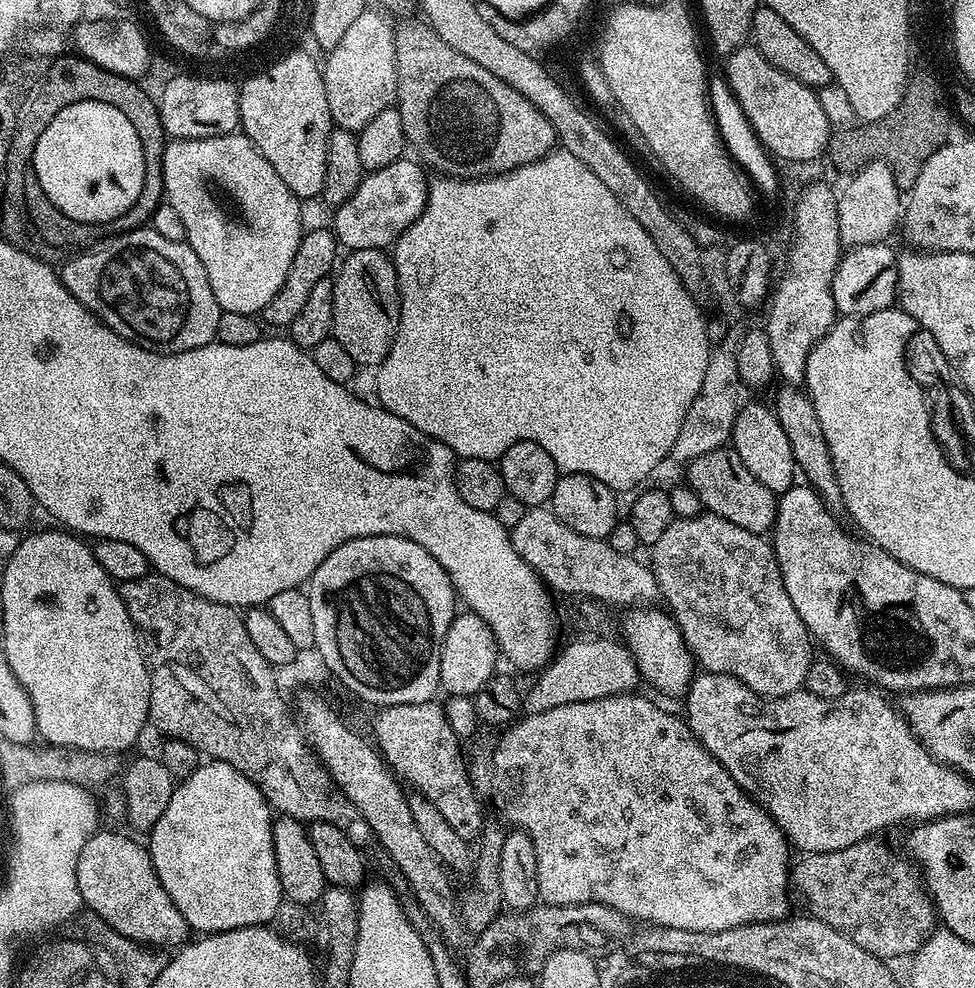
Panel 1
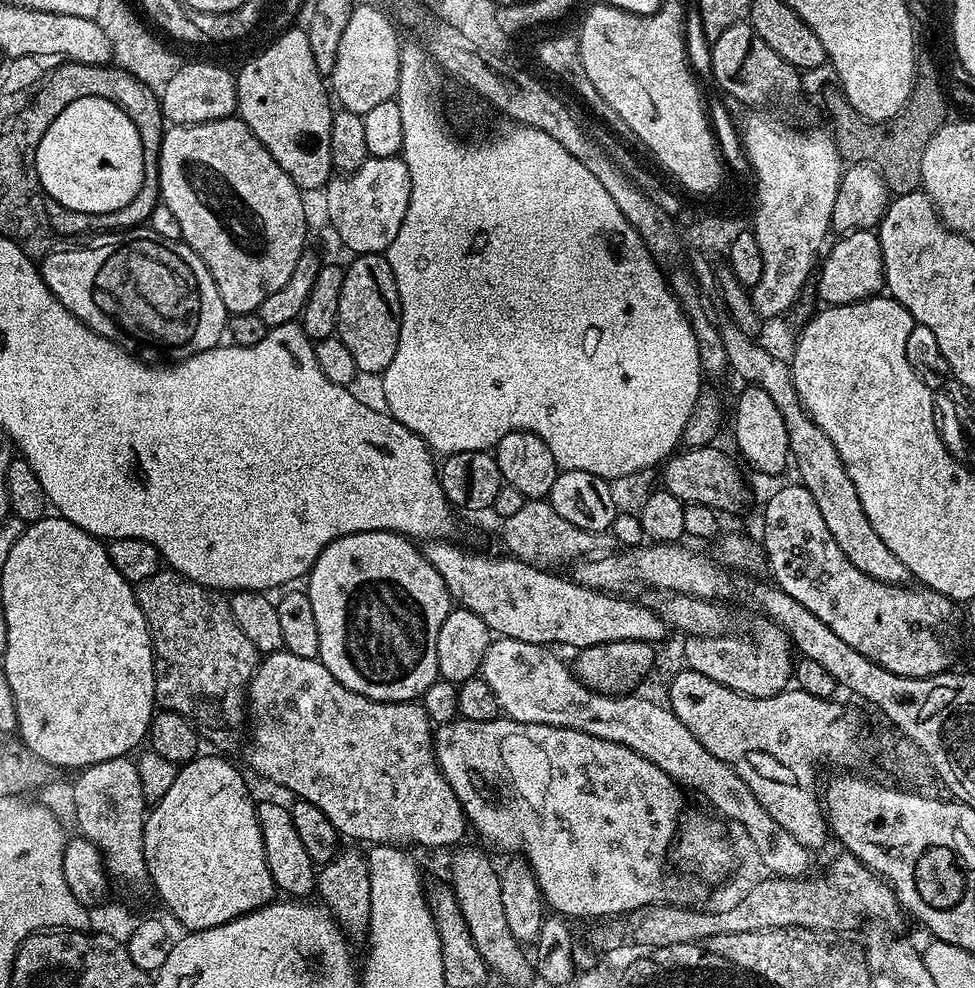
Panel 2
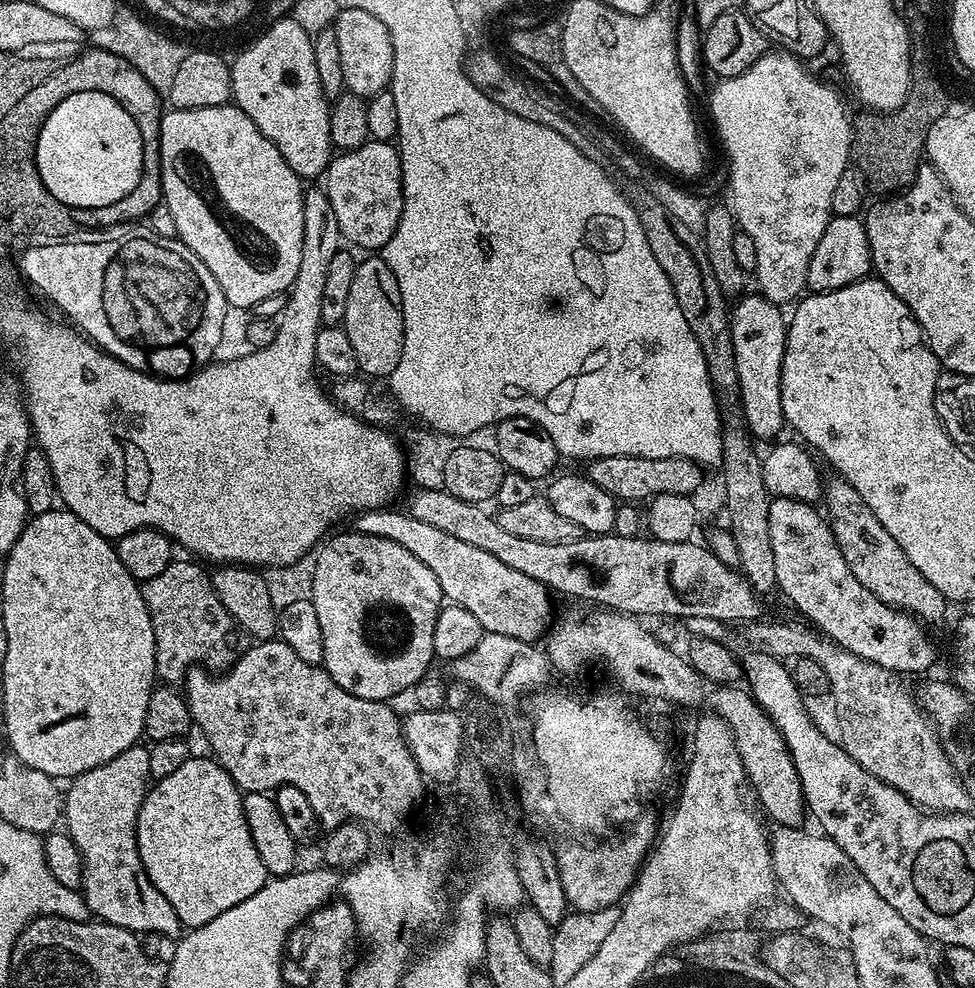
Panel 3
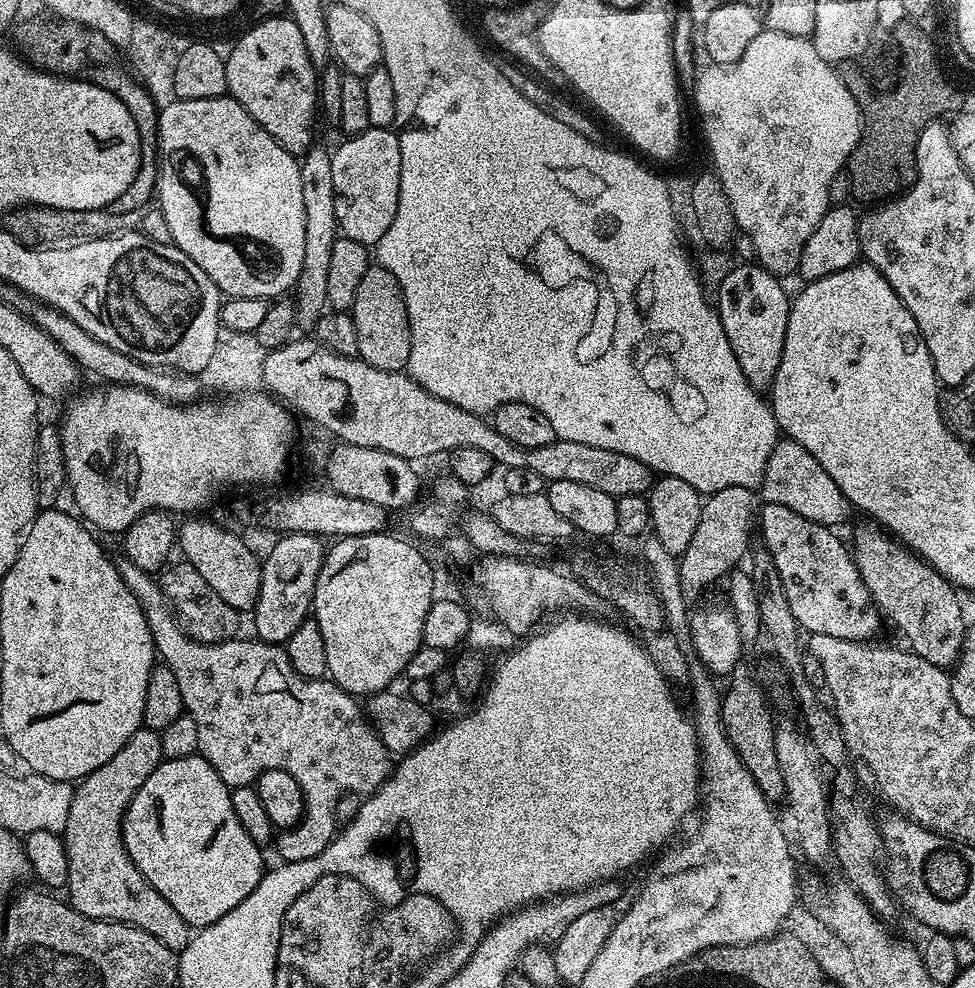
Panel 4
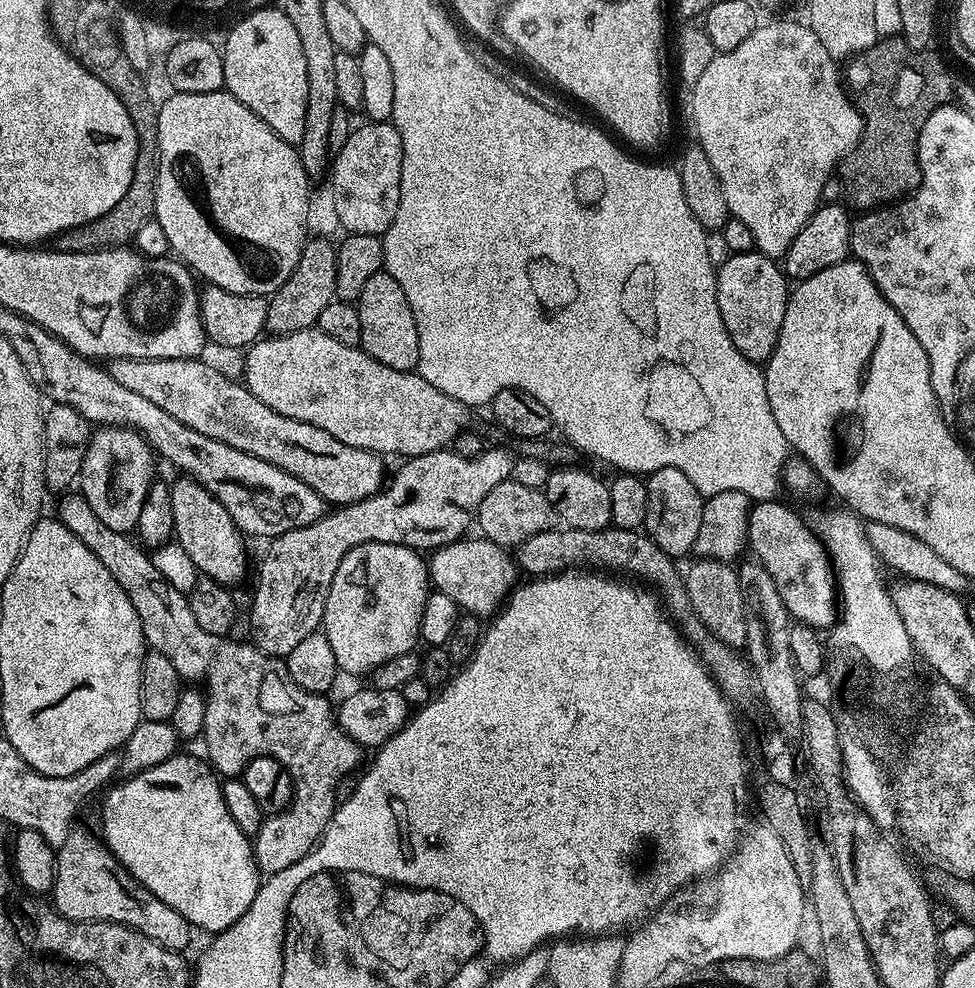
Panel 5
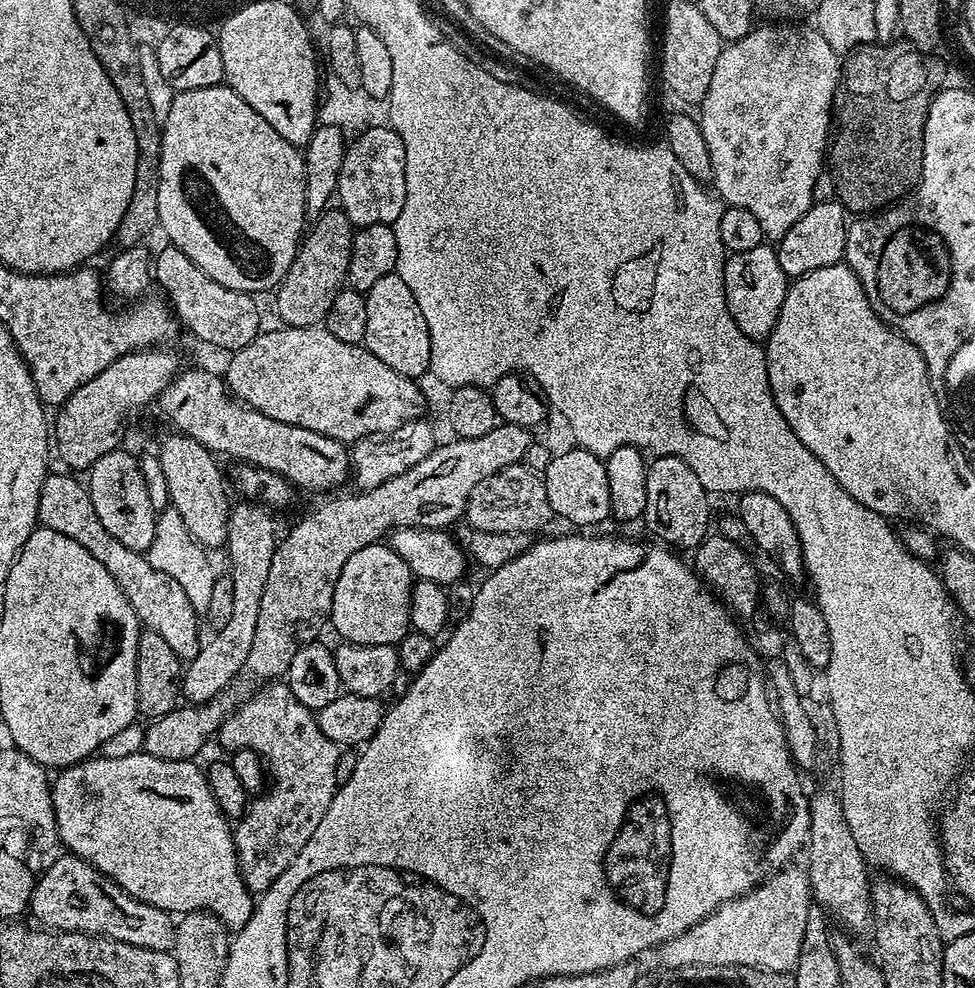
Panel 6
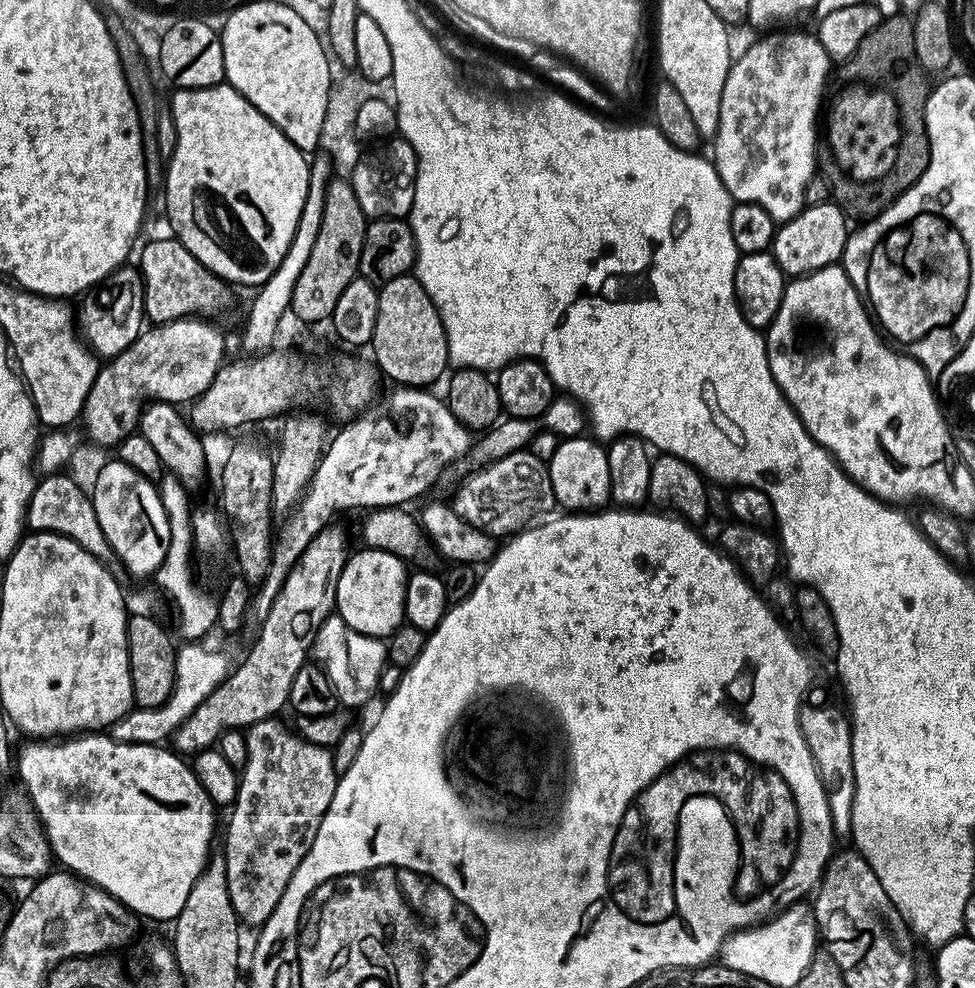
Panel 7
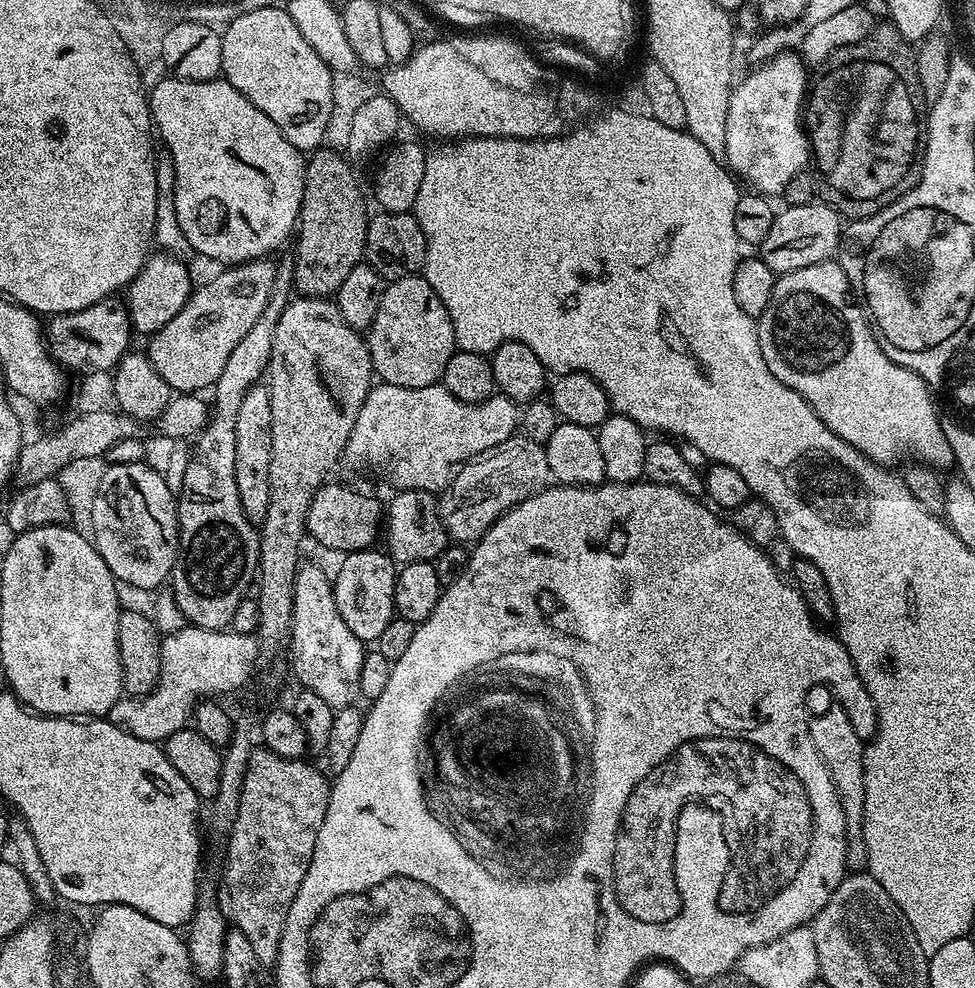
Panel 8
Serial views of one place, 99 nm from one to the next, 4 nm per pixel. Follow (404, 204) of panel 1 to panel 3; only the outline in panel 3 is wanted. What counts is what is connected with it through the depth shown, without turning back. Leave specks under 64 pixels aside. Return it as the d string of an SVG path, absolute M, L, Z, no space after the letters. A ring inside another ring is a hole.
M369 138L360 148L333 155L328 163L327 180L326 191L338 218L341 237L360 248L384 249L402 218L404 195L399 147L387 140Z

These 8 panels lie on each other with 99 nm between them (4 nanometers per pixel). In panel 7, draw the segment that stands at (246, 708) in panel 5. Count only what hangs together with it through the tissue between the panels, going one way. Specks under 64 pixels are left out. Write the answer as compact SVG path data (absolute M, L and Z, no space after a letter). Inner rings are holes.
M48 474L37 483L34 494L28 503L26 524L32 532L57 532L82 546L94 558L105 562L113 559L112 548L98 526L98 514L94 514L91 495L79 488L71 475ZM273 718L252 724L244 732L248 757L246 766L238 772L238 794L235 802L230 805L232 817L228 820L228 833L222 843L226 862L226 886L229 888L234 914L241 925L249 924L252 930L259 929L270 918L270 914L274 914L274 906L278 906L278 898L282 898L290 878L294 878L298 862L306 858L314 842L314 834L318 834L318 826L322 826L322 818L328 813L330 798L334 798L338 779L331 751L311 744L289 725L288 728L280 718Z

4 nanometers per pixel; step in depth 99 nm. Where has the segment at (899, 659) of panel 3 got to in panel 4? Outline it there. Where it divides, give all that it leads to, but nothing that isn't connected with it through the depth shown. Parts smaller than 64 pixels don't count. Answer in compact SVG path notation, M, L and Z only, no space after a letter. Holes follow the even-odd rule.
M765 503L758 512L758 532L764 535L762 544L768 549L770 558L774 558L774 566L782 578L782 590L786 590L786 602L790 602L790 610L794 610L794 618L805 633L830 634L830 638L861 642L875 637L872 635L880 628L881 613L858 574L849 545L845 541L843 544L831 527L807 521L802 514L796 514L786 506Z

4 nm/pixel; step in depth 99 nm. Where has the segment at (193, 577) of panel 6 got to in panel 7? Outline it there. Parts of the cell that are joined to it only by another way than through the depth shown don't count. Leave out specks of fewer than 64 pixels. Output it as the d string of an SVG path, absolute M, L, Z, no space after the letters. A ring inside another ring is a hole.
M166 472L161 475L158 482L159 498L162 500L162 508L166 511L166 518L170 525L170 543L163 559L162 566L159 567L154 577L154 583L172 600L179 614L177 635L182 636L186 642L198 642L212 628L217 627L217 606L219 601L215 595L204 594L192 580L194 576L194 566L192 557L194 554L192 514L193 507L190 506L190 492L180 479L172 473Z

